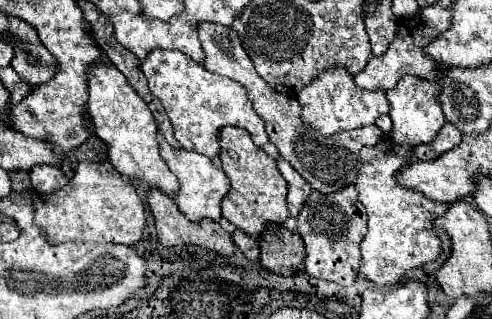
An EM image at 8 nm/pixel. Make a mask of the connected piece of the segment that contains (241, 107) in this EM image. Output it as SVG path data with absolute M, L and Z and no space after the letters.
M155 49L141 63L141 71L149 81L151 93L165 107L165 113L175 131L175 139L179 141L179 145L183 149L203 153L209 159L217 159L221 153L219 131L227 125L247 129L257 147L263 147L269 141L269 137L265 133L265 123L255 113L245 87L231 79L225 79L221 75L209 73L205 67L197 65L185 53L175 51L175 49L169 49L169 51Z

